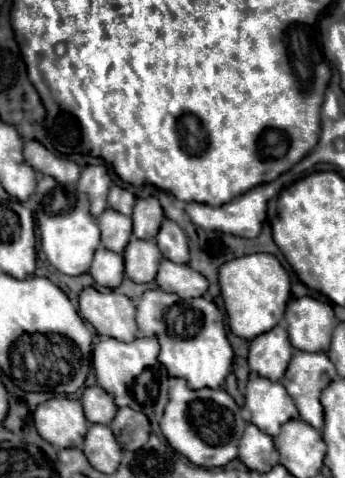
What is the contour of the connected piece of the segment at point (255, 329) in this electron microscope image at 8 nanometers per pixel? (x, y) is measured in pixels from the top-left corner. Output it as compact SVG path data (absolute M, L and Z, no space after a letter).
M270 253L244 255L226 261L220 267L220 291L226 305L230 331L242 339L254 339L258 333L270 331L284 315L290 299L290 277L280 261Z

